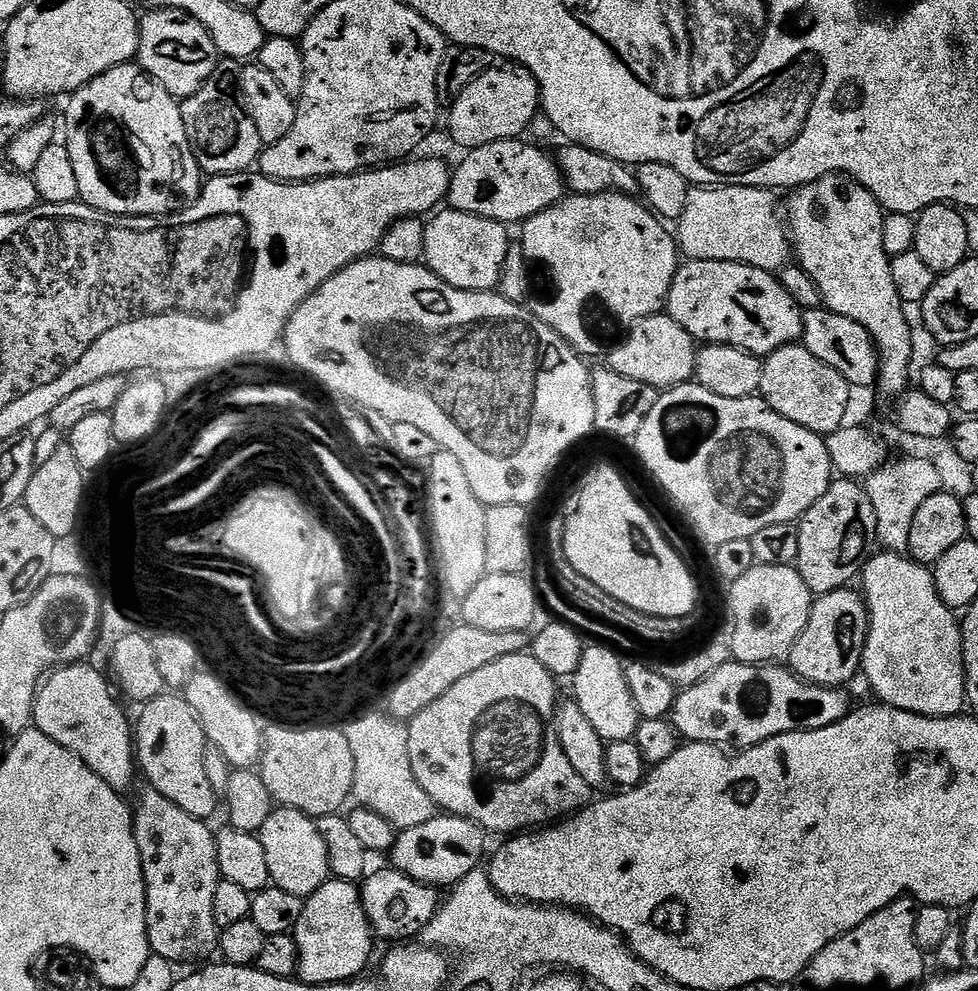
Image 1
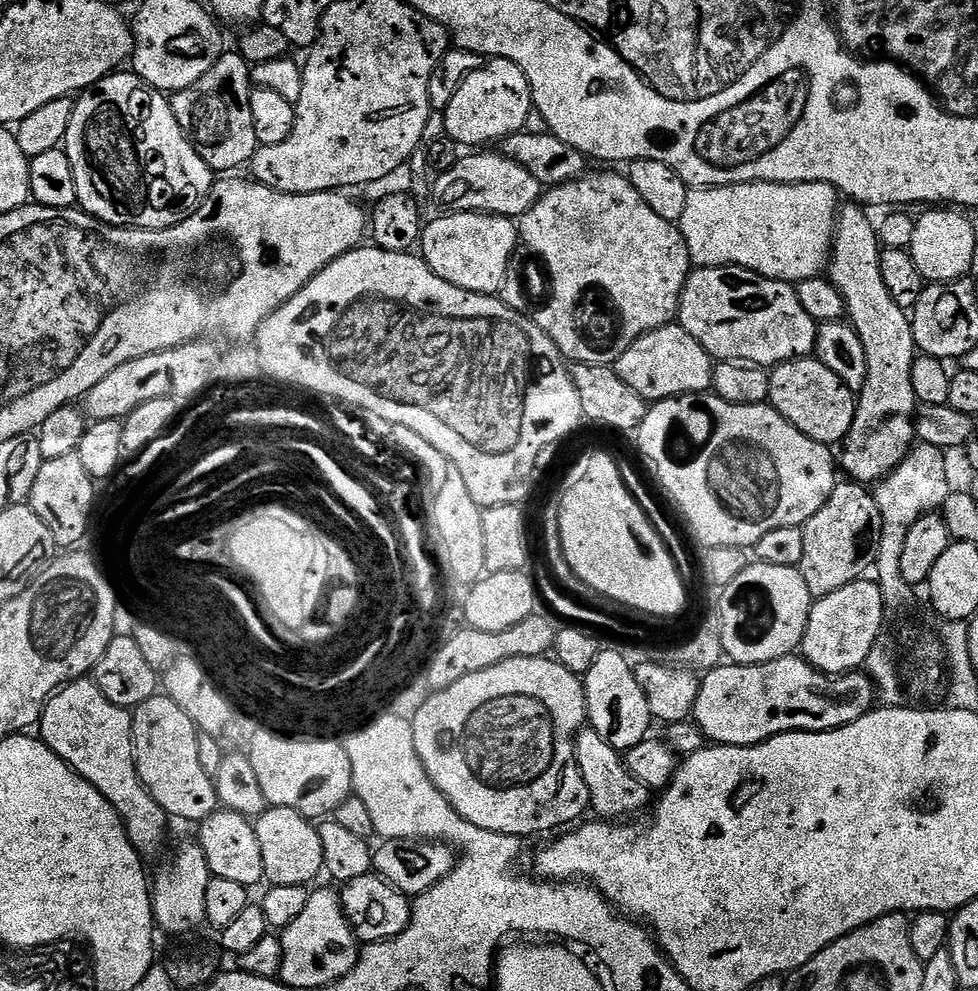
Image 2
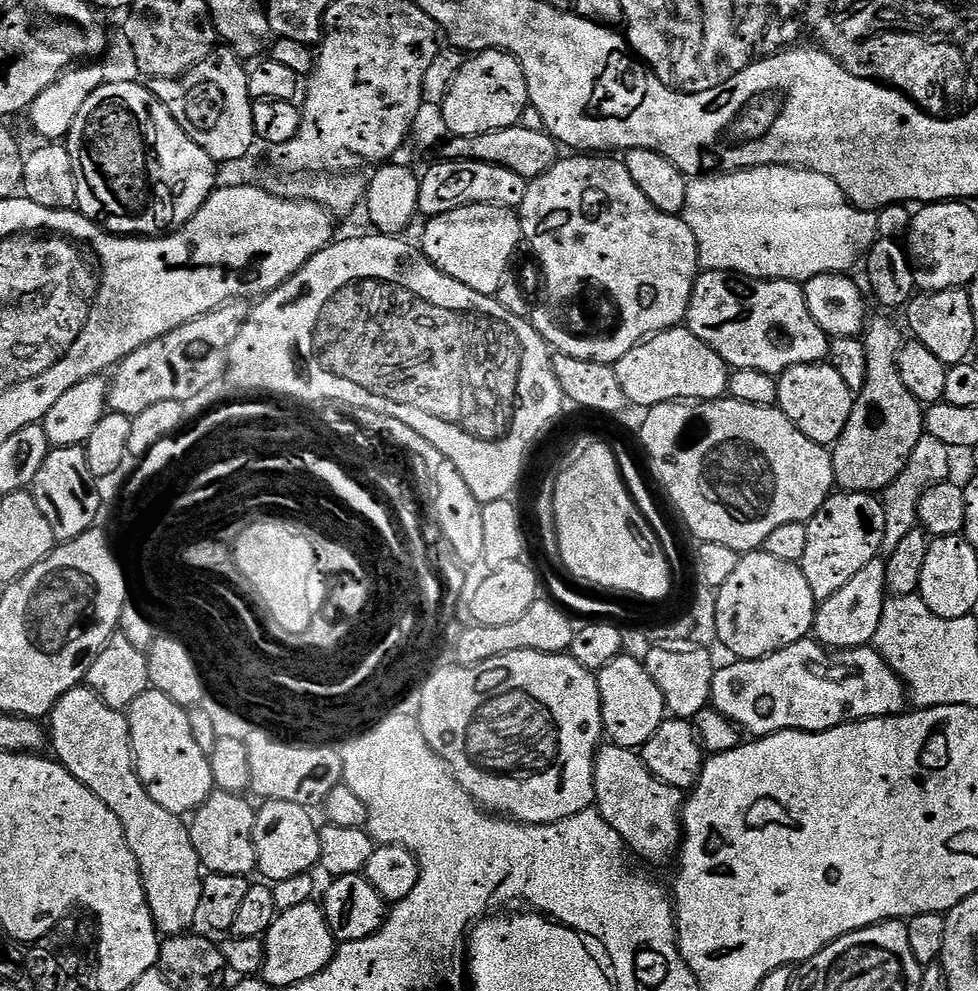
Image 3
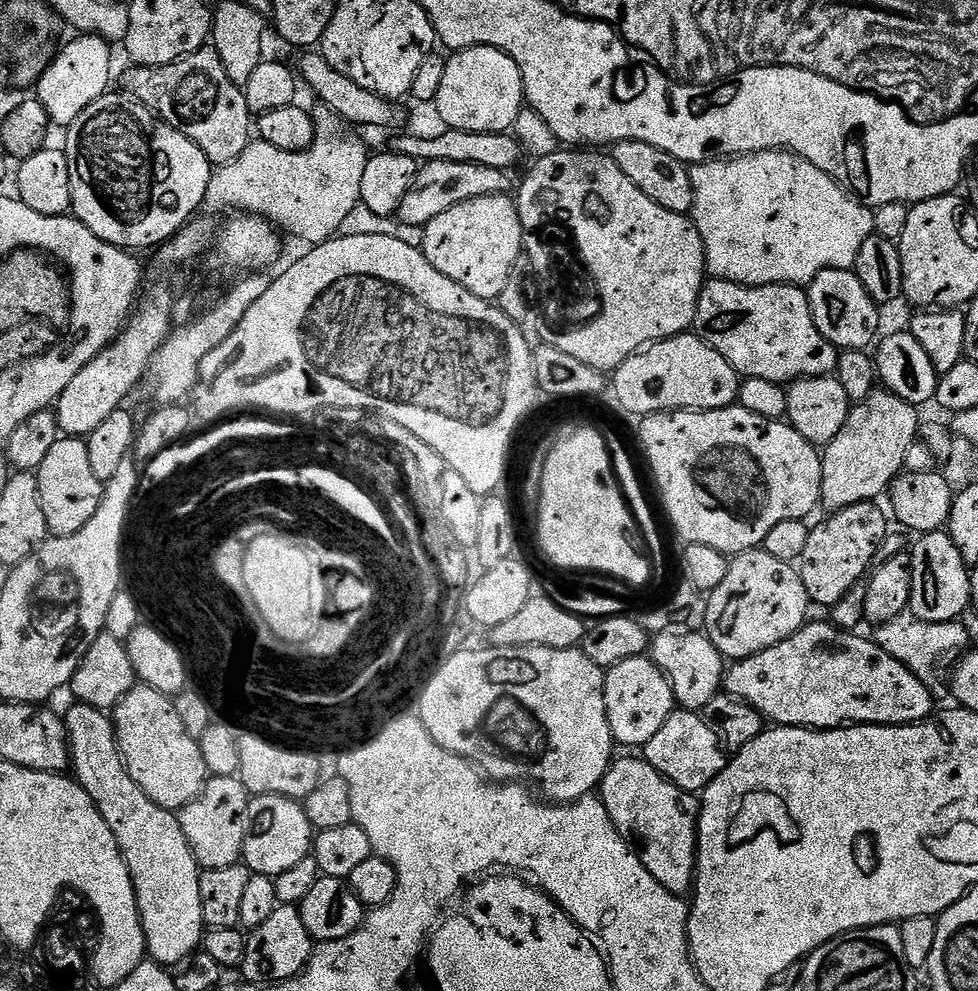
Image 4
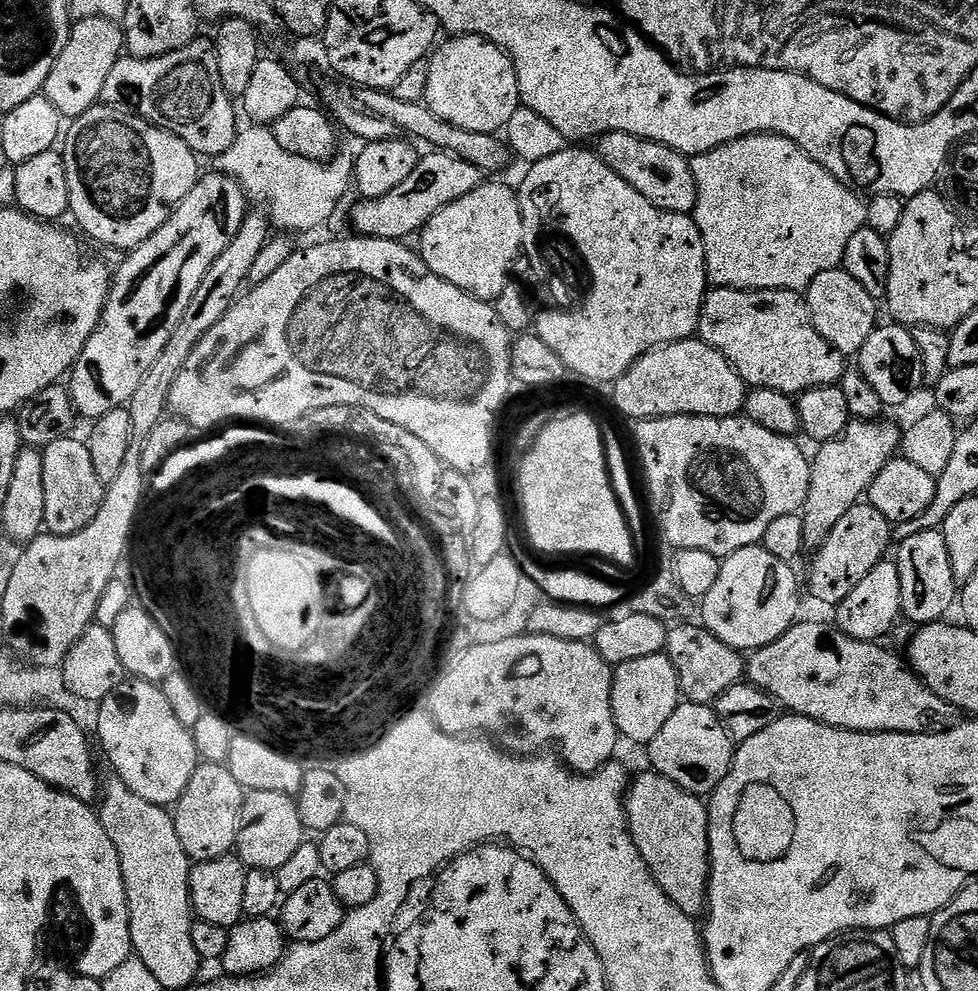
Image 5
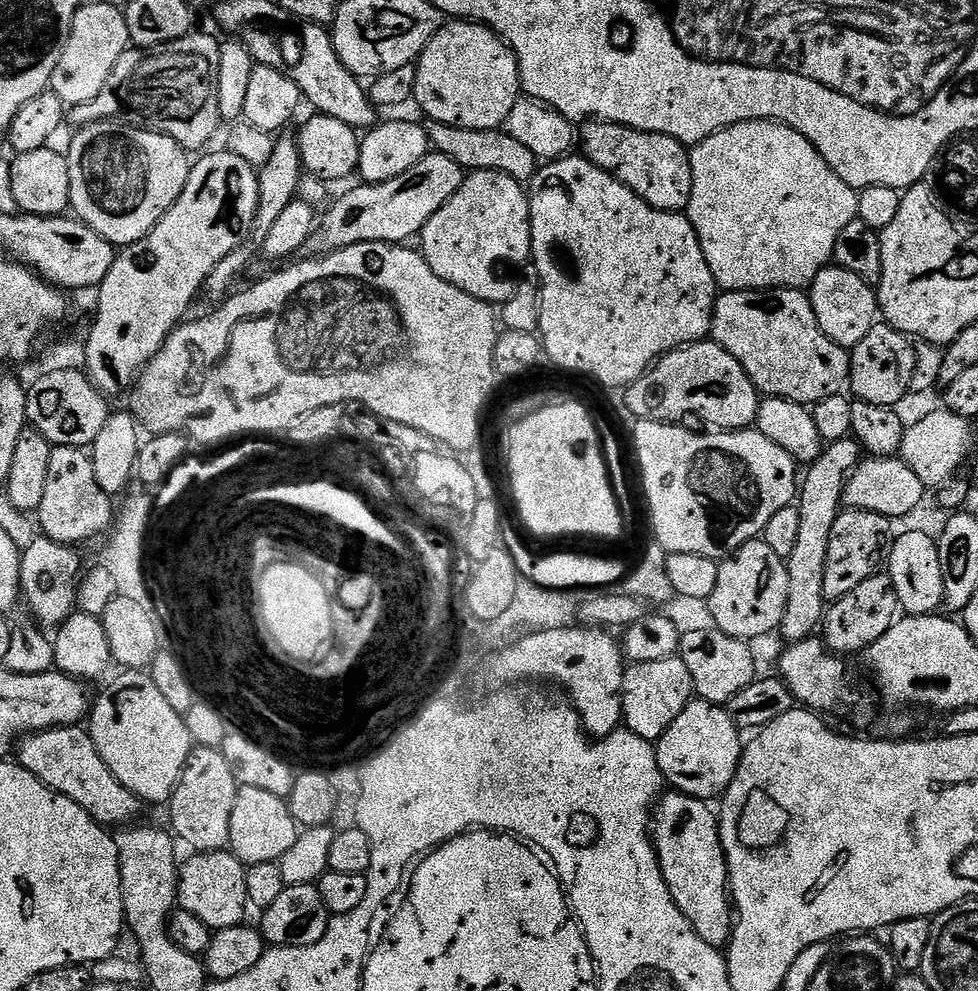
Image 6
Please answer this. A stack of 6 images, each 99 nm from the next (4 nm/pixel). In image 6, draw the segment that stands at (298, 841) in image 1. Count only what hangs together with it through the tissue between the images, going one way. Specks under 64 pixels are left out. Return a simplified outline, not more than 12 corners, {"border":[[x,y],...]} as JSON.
{"border":[[241,787],[230,851],[245,866],[279,862],[298,825],[283,796]]}

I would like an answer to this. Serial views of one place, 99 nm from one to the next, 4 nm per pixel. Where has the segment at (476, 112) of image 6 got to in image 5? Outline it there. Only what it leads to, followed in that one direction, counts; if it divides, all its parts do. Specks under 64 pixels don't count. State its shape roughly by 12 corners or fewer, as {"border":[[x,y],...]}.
{"border":[[484,36],[431,53],[423,103],[496,134],[522,106],[508,53]]}

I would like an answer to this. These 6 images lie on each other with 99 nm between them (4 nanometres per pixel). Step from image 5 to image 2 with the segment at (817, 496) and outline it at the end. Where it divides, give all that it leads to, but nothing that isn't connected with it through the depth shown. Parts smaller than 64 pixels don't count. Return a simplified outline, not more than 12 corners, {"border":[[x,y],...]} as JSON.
{"border":[[839,209],[827,279],[866,350],[838,464],[865,486],[917,439],[909,313],[877,225]]}

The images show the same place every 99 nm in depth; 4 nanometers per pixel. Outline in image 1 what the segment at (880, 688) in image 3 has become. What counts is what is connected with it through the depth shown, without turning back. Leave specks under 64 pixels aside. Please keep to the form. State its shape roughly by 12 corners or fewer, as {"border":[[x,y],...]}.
{"border":[[733,662],[683,689],[685,741],[747,750],[839,724],[846,693]]}

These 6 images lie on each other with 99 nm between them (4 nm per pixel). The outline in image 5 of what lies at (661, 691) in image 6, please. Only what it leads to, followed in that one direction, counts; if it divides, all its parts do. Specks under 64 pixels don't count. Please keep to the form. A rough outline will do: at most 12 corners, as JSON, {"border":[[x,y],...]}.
{"border":[[667,654],[615,665],[612,709],[647,746],[682,702]]}

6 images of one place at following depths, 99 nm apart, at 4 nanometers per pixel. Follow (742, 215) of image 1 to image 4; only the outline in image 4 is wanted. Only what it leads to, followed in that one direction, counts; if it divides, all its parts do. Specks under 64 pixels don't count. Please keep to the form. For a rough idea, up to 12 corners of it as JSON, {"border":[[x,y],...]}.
{"border":[[787,150],[693,164],[709,277],[855,269],[873,209]]}

